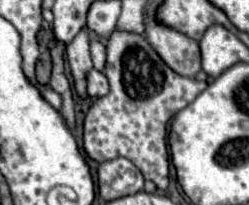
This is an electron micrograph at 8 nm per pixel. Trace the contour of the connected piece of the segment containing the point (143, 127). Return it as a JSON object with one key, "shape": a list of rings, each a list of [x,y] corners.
{"shape":[[[115,31],[107,41],[107,67],[111,91],[101,99],[93,99],[87,117],[83,147],[95,161],[109,161],[117,157],[129,159],[145,179],[153,181],[159,189],[169,185],[169,155],[167,155],[167,123],[171,117],[185,109],[205,87],[205,81],[177,75],[149,41],[141,35]]]}

